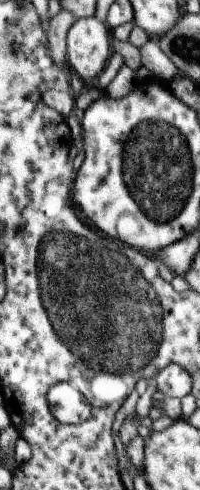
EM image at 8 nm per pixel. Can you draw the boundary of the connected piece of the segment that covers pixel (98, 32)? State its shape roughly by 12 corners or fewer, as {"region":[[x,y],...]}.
{"region":[[77,18],[66,34],[68,71],[89,83],[109,58],[108,29]]}

